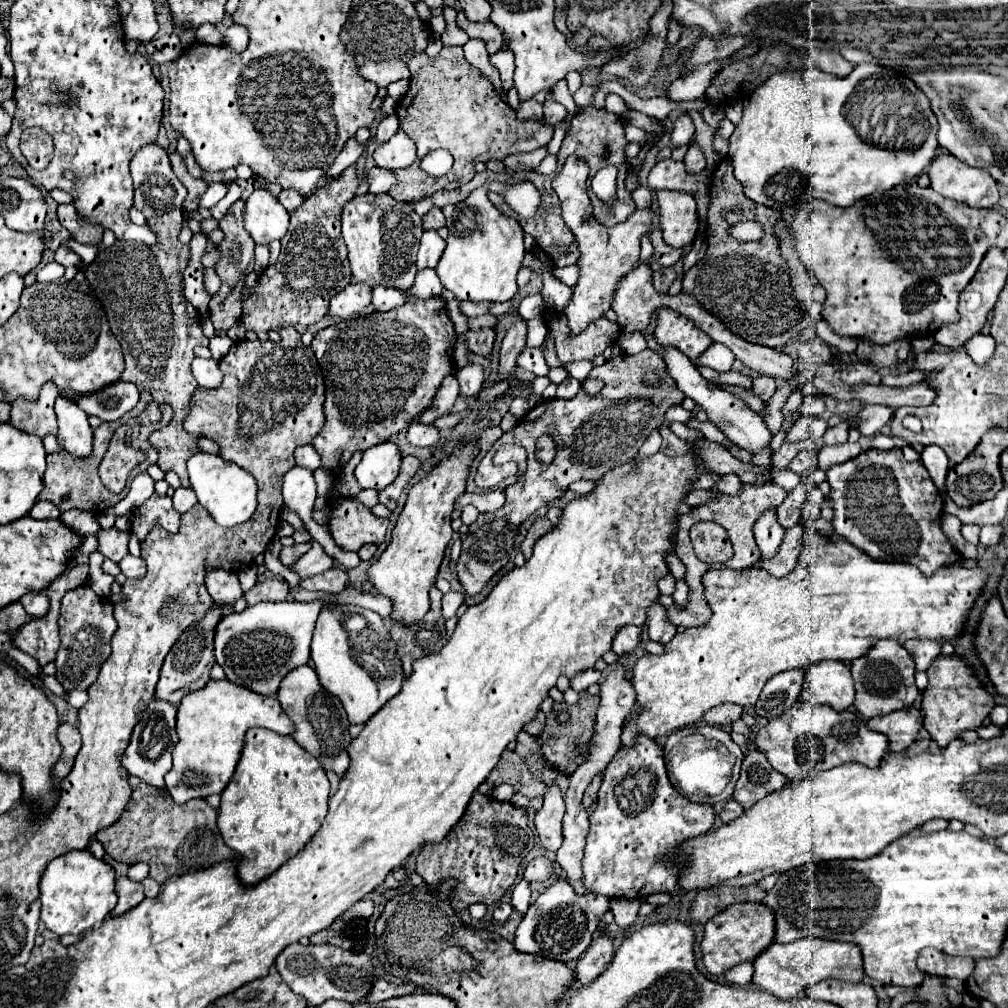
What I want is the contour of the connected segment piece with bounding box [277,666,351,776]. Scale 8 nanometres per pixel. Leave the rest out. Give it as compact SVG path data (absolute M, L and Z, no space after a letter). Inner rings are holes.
M303 666L303 668L291 672L279 686L277 698L283 704L283 710L287 712L287 716L297 726L293 738L311 756L321 760L323 770L333 770L337 776L343 776L349 768L349 754L347 754L347 748L351 744L349 722L345 718L345 712L343 712L343 706L339 704L339 700L335 700L335 696L323 692L319 678L315 676L315 670L311 666Z

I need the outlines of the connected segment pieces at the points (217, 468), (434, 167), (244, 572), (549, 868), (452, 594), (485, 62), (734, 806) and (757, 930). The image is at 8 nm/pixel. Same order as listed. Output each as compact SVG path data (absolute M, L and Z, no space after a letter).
M197 452L187 462L187 468L191 488L195 490L199 504L213 516L217 524L231 528L247 522L253 516L257 508L257 484L249 472L245 472L237 464L231 464L229 460L223 460L221 456L213 456L207 452Z
M435 150L421 160L421 168L433 176L447 174L451 166L453 166L453 156L447 150Z
M257 564L243 566L243 568L239 570L239 582L241 582L241 588L243 588L243 590L251 588L251 586L257 582Z
M539 856L527 864L523 878L527 882L543 882L551 878L551 874L553 874L553 862L547 856Z
M450 590L442 598L442 615L447 620L456 615L457 609L465 602L464 594Z
M477 38L477 40L469 40L469 42L463 46L463 50L465 50L467 62L473 64L475 68L479 68L481 74L485 74L485 76L493 82L493 86L495 86L495 90L501 94L501 98L507 100L507 96L505 96L505 92L503 92L503 88L501 88L499 72L495 72L495 68L491 68L491 64L489 64L489 54L487 54L487 48L485 48L483 40L479 40L479 38Z
M729 800L729 802L725 804L725 808L723 808L723 812L719 814L719 818L727 824L727 822L731 822L731 820L737 820L741 814L743 814L741 804L735 802L735 800Z
M739 902L731 904L705 924L705 938L701 942L705 968L721 976L741 962L753 962L763 950L767 950L775 940L775 916L771 908L761 902Z

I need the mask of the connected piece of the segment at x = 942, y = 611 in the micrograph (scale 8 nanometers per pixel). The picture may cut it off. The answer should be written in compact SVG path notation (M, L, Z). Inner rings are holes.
M809 518L803 526L803 550L799 562L793 572L783 578L775 578L757 566L747 570L707 570L703 574L705 600L713 614L703 626L693 626L687 628L687 632L675 634L663 654L643 654L637 660L631 684L637 692L637 702L643 704L643 712L625 726L621 736L623 744L631 744L635 732L643 732L651 738L667 736L683 726L699 722L701 716L717 704L735 702L743 708L753 706L763 684L777 672L807 668L807 664L821 660L851 662L865 656L875 642L883 638L899 642L911 638L959 638L967 616L989 578L985 568L965 568L959 564L943 566L933 576L925 576L913 564L881 562L859 552L857 546L849 544L833 530L833 524L823 518Z

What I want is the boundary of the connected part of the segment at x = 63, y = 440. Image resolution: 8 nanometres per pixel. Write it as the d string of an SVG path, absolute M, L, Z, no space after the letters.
M57 398L55 414L59 420L59 444L77 458L87 458L93 450L93 428L87 422L87 414L73 402Z

